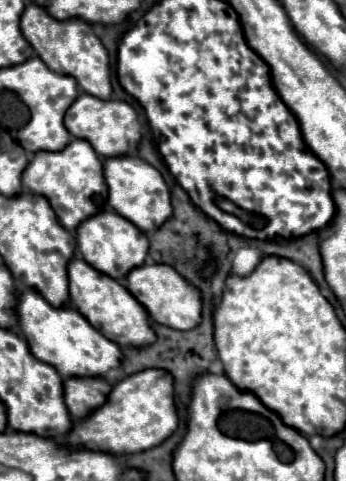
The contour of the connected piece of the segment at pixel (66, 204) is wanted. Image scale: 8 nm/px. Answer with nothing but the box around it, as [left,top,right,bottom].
[21,138,107,232]

